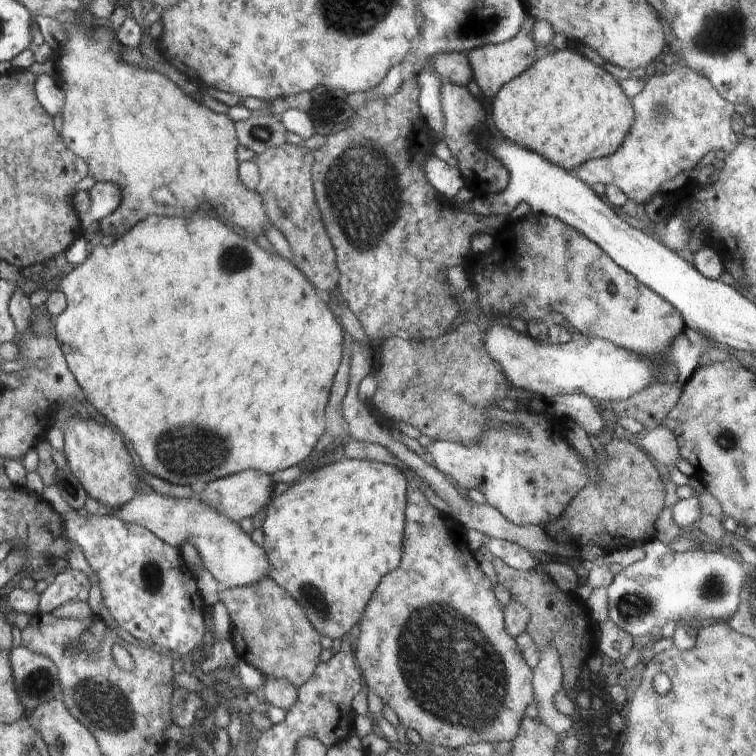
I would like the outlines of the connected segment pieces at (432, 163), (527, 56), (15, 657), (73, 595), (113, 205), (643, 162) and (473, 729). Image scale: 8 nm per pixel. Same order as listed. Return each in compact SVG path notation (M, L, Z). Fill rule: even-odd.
M435 155L424 160L422 170L424 170L430 186L449 200L457 198L456 194L464 186L462 171L456 166L450 166Z
M526 13L524 24L520 32L512 37L512 40L502 42L502 44L487 44L467 53L467 57L472 67L473 80L480 87L482 96L492 100L496 93L510 80L520 76L538 56L536 56L536 42L532 38L532 26L535 24L535 17Z
M20 645L9 652L9 660L14 673L16 696L19 696L24 708L35 711L40 704L61 699L63 687L58 669L47 656Z
M69 566L56 574L56 578L40 587L39 612L51 613L65 602L87 600L88 580L86 574Z
M95 182L94 186L88 189L90 209L80 214L83 233L87 232L94 222L100 222L118 210L122 202L120 190L121 188L118 188L116 184L108 184L108 182Z
M684 64L661 68L658 74L650 76L640 94L631 100L634 122L618 152L602 158L592 158L573 174L589 187L596 182L605 186L614 185L626 198L644 202L652 200L654 194L665 194L662 185L668 178L674 178L683 171L694 171L698 161L710 150L732 152L741 137L733 128L730 118L736 110L720 92L698 72Z
M347 436L343 440L348 458L368 458L372 462L394 465L406 475L409 484L400 568L382 578L357 625L360 634L355 660L364 686L376 693L386 708L390 706L399 724L420 734L425 749L440 745L456 749L467 744L474 748L487 744L490 749L503 740L514 740L520 732L524 712L534 698L533 672L520 654L516 638L506 632L504 606L494 596L492 582L482 572L474 553L468 552L467 529L452 516L432 508L417 487L416 474L387 448ZM450 660L460 668L450 668Z

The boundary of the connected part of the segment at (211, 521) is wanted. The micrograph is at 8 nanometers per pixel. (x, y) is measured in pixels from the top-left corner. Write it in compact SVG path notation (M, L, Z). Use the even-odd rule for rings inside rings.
M145 489L136 493L124 508L106 512L128 525L136 524L153 532L160 540L181 550L186 541L190 542L203 560L203 566L223 588L244 588L260 583L263 575L268 575L269 562L263 547L254 543L251 535L246 534L240 524L212 510L200 498L190 494L189 498L177 499L160 496L154 491Z

